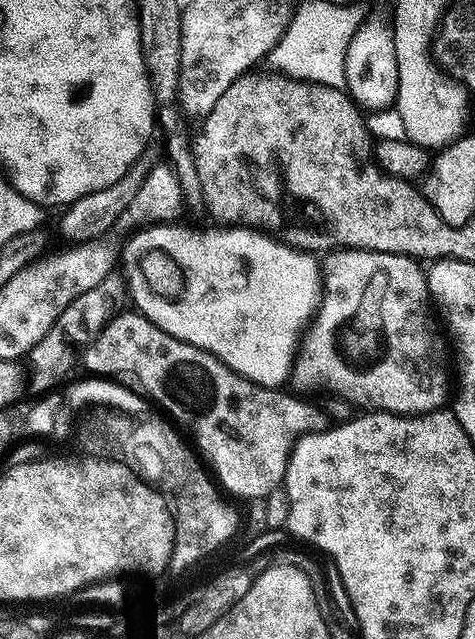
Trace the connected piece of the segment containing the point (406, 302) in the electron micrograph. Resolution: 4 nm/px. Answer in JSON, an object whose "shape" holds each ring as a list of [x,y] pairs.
{"shape":[[[358,247],[330,250],[324,256],[324,259],[320,264],[320,279],[323,288],[321,302],[317,304],[317,313],[313,316],[297,348],[297,356],[292,363],[292,386],[297,386],[298,388],[294,388],[301,393],[309,393],[305,391],[330,391],[331,394],[338,395],[341,399],[350,399],[351,402],[358,403],[361,409],[393,411],[397,415],[422,415],[425,411],[436,411],[444,408],[451,399],[451,387],[449,391],[451,351],[447,346],[446,336],[443,334],[442,328],[435,318],[434,308],[431,306],[426,268],[418,260],[414,259],[412,255],[396,255],[395,253],[383,253],[382,251],[364,251]]]}

